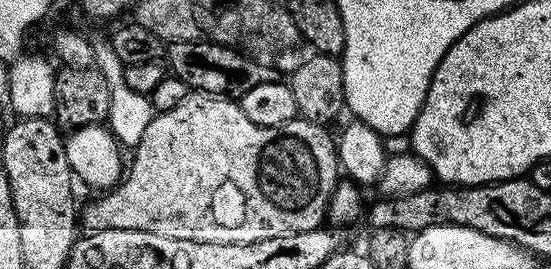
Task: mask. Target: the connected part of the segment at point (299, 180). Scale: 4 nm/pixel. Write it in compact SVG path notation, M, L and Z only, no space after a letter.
M190 91L178 107L153 116L142 139L134 146L136 154L123 180L111 191L97 196L100 198L85 209L83 206L83 228L154 231L154 235L194 239L198 243L258 243L258 239L319 229L325 224L332 193L342 177L337 142L328 132L325 126L303 119L278 127L262 127L250 123L235 100Z

